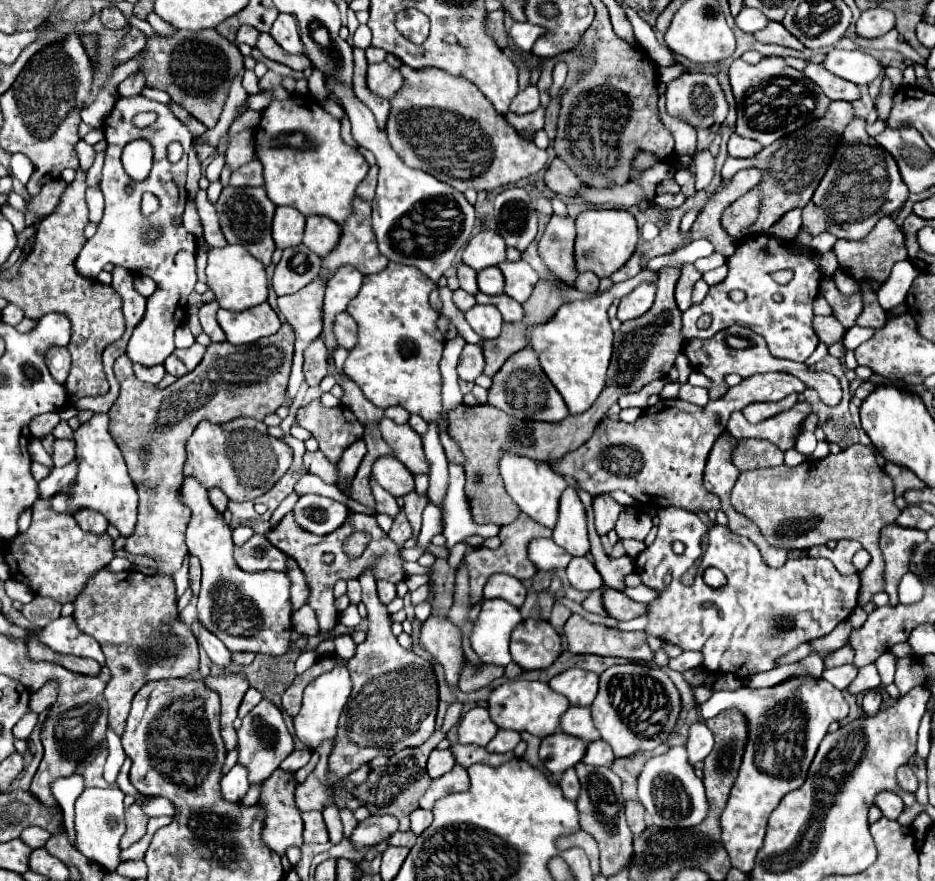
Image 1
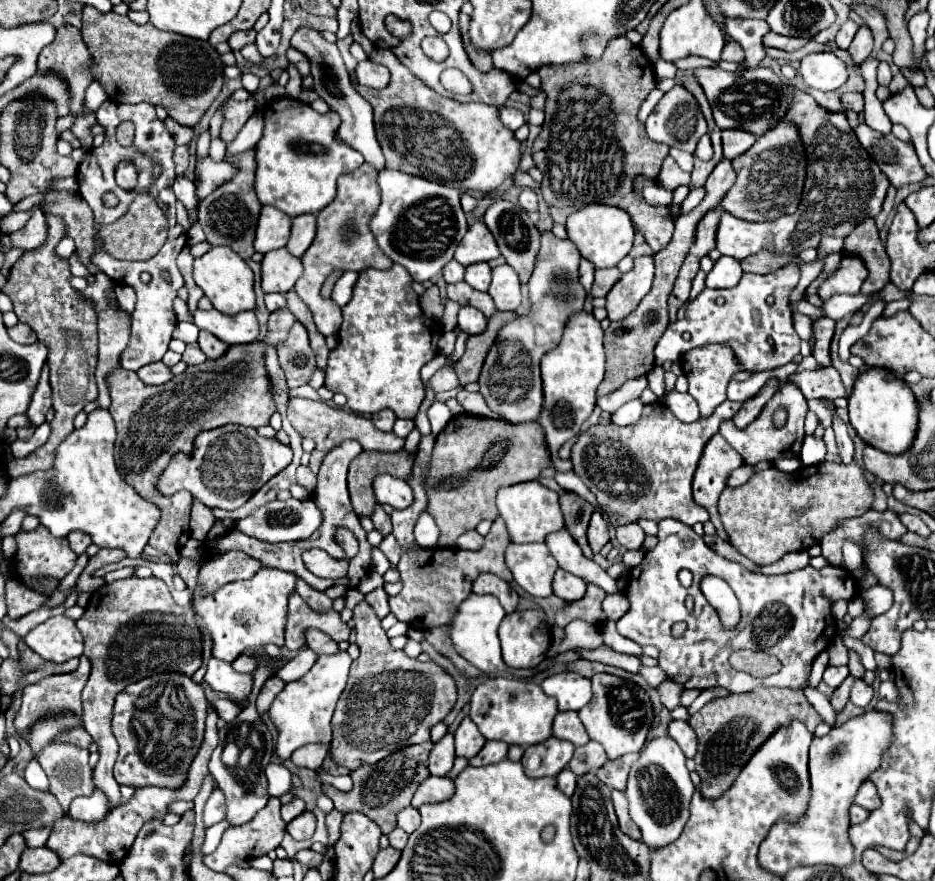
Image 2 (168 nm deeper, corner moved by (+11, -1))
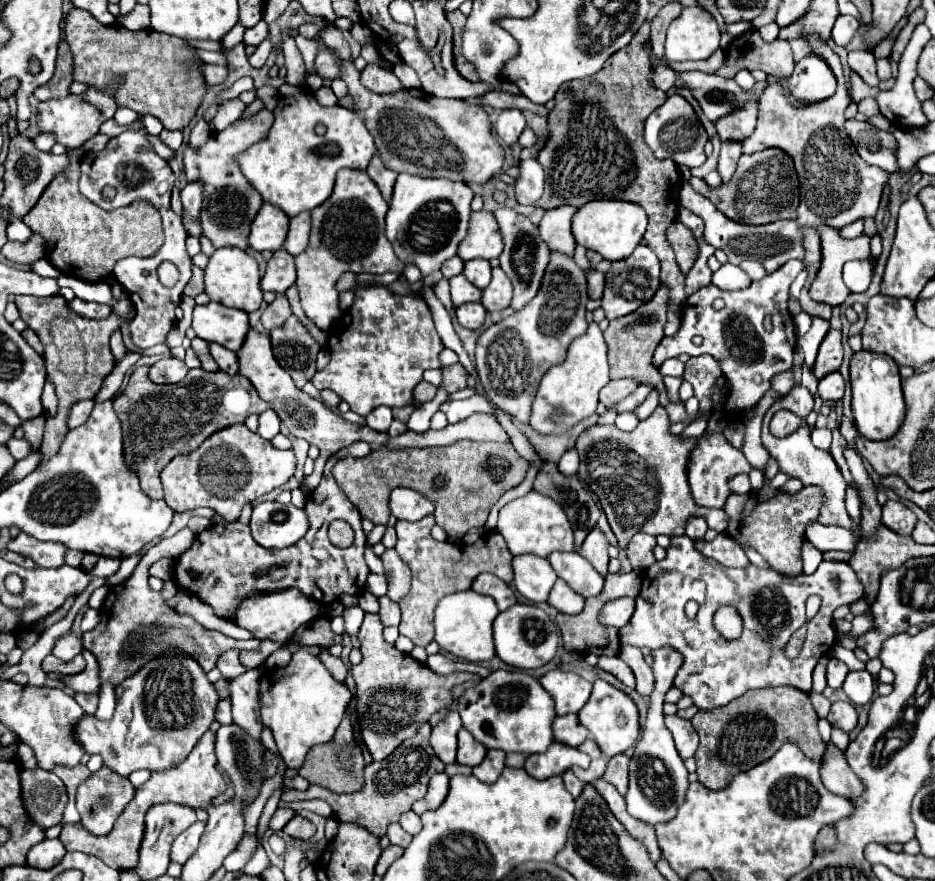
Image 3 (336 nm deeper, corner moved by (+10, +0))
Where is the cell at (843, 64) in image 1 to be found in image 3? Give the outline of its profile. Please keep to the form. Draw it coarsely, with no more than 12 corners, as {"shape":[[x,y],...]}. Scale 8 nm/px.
{"shape":[[805,56],[787,78],[797,102],[815,104],[835,94],[829,64]]}

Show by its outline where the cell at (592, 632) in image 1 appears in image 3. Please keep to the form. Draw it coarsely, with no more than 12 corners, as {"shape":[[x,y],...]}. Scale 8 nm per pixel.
{"shape":[[599,656],[597,666],[635,688],[635,676],[619,656]]}

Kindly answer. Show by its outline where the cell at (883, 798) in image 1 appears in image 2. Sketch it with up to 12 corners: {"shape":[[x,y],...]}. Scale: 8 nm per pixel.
{"shape":[[864,781],[854,803],[872,811],[880,797],[872,781]]}

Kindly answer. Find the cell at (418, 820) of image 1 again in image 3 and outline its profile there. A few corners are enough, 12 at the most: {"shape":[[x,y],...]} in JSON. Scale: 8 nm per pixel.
{"shape":[[413,810],[401,814],[399,824],[409,834],[421,832],[421,820]]}

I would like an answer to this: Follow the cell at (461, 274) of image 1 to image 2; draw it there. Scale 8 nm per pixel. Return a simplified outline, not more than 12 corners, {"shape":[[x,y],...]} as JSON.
{"shape":[[456,259],[444,267],[446,283],[464,279],[464,267]]}

